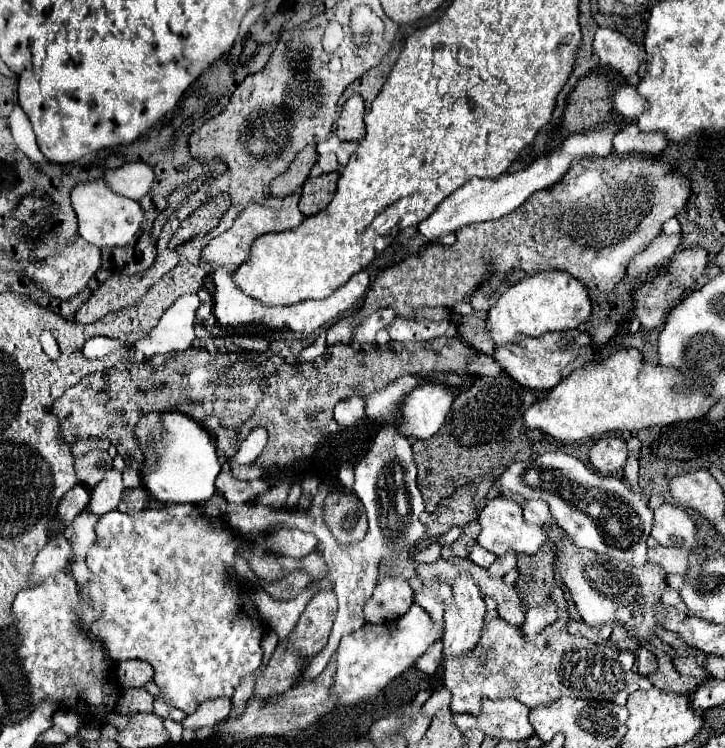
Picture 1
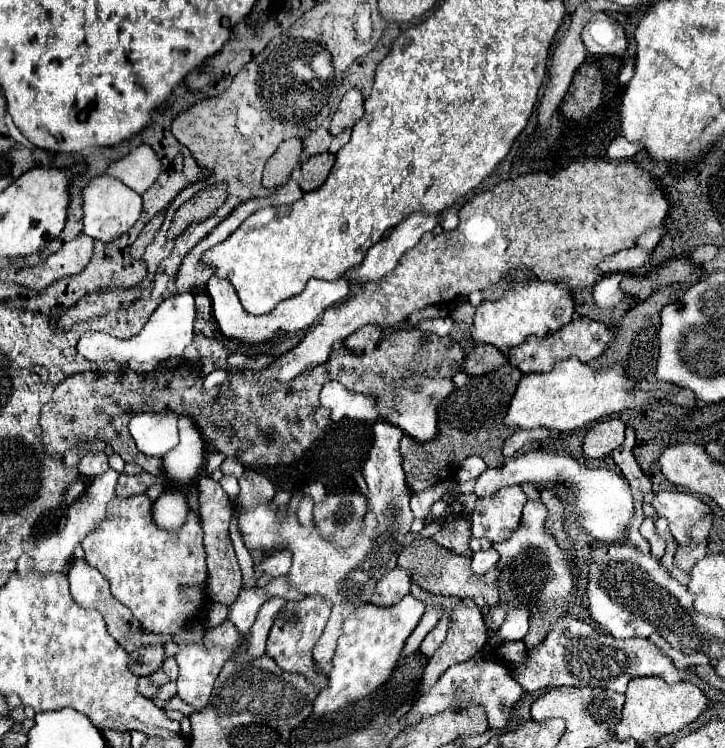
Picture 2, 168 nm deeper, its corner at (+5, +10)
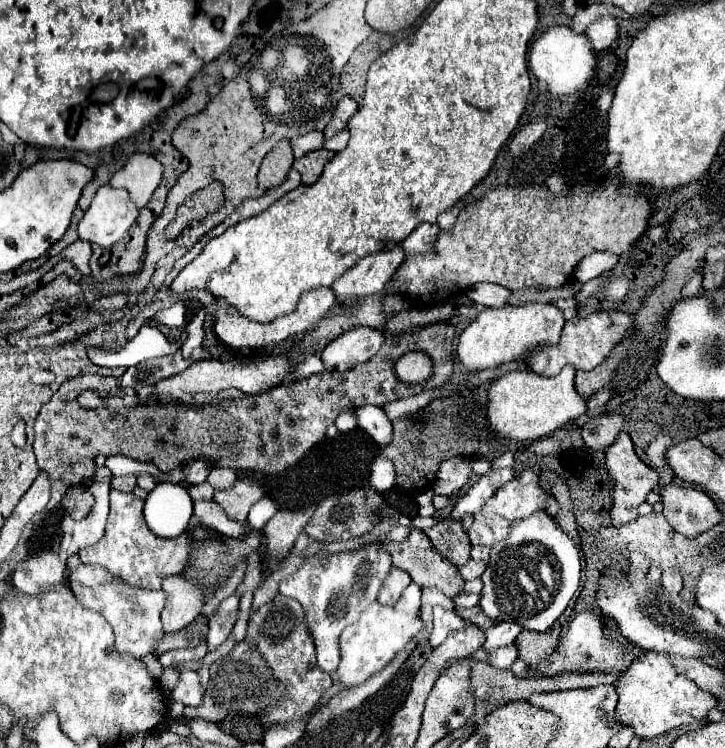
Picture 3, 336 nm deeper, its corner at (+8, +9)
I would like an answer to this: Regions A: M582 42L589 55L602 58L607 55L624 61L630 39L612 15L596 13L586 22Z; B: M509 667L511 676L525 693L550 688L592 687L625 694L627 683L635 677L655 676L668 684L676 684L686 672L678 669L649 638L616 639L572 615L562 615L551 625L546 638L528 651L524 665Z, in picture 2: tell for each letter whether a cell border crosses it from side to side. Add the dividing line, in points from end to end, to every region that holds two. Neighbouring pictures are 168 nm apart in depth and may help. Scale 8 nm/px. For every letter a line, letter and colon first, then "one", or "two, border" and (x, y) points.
A: one
B: one

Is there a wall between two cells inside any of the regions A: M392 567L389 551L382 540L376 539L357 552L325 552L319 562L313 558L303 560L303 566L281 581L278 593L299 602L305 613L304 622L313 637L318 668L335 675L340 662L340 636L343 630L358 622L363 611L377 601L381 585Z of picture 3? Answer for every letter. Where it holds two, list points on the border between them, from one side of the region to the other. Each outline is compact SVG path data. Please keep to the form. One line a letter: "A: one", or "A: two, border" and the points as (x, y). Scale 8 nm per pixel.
A: one

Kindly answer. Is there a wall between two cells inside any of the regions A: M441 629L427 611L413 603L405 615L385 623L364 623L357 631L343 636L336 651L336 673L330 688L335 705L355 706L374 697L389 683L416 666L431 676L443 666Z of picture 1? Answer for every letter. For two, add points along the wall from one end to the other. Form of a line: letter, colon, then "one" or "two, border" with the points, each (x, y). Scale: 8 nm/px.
A: two, border (441, 640), (435, 640), (416, 659), (414, 665)

